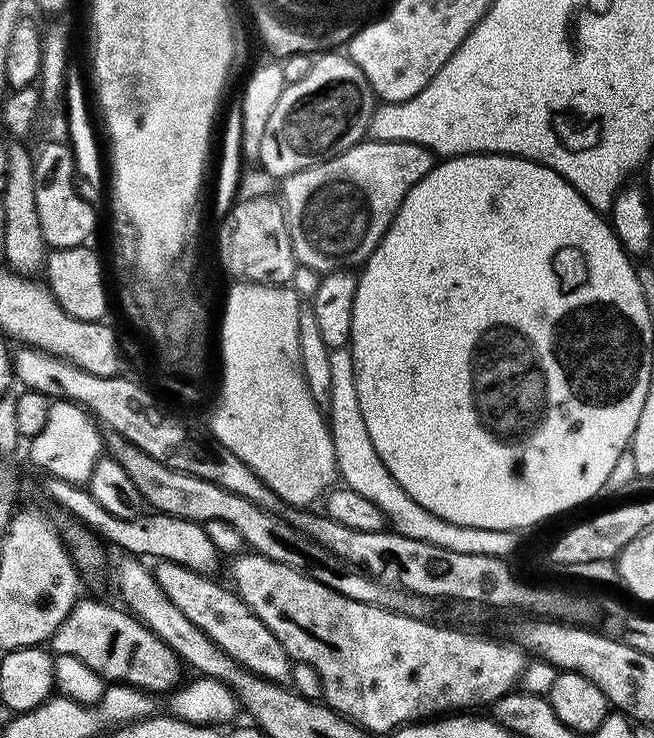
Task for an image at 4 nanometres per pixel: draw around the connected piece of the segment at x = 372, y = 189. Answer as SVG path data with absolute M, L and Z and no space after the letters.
M365 138L334 158L283 177L279 181L278 199L284 205L284 217L297 265L317 274L359 269L390 230L406 194L410 194L412 187L426 178L426 174L430 174L433 166L434 153L429 148L410 142Z

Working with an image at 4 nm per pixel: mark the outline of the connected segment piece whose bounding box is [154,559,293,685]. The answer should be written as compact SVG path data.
M157 559L155 561L154 575L158 586L162 586L162 594L190 618L214 646L218 646L222 651L238 662L240 666L252 672L264 680L270 680L273 684L287 685L292 675L293 661L286 654L282 642L274 638L271 630L262 623L246 606L246 602L236 595L231 587L219 584L212 580L211 575L195 572L181 564L175 564L169 560Z

